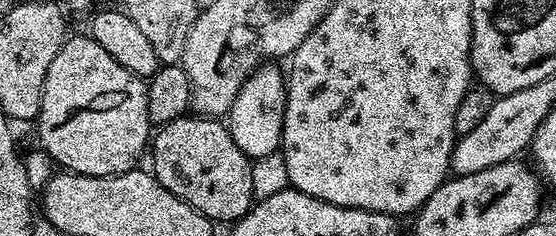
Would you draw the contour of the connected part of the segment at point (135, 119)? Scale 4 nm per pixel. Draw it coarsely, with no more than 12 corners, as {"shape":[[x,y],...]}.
{"shape":[[67,36],[36,126],[55,166],[135,168],[147,82],[93,37]]}

